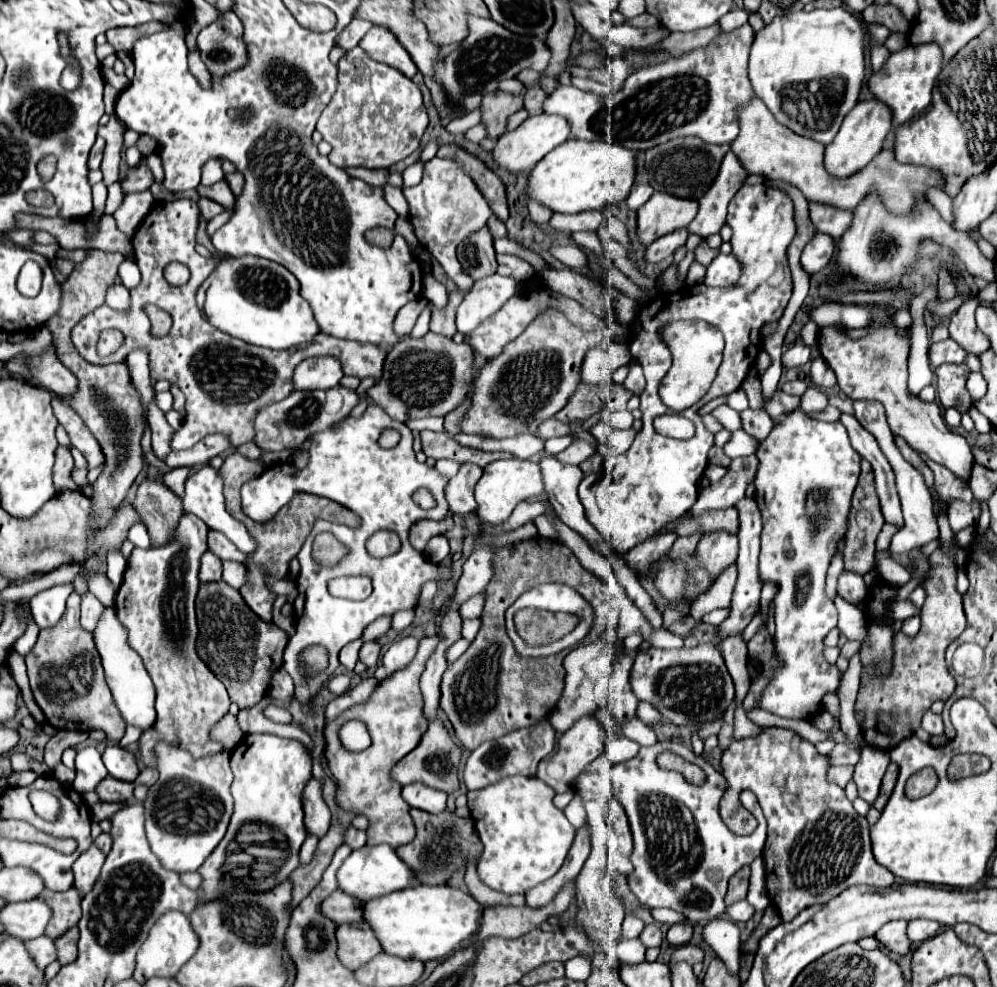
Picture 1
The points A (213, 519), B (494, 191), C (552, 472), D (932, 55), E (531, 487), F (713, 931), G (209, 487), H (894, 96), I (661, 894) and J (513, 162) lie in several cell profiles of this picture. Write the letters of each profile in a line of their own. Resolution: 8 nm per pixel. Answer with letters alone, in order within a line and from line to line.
A G
B
C
D H
E
F
I
J

